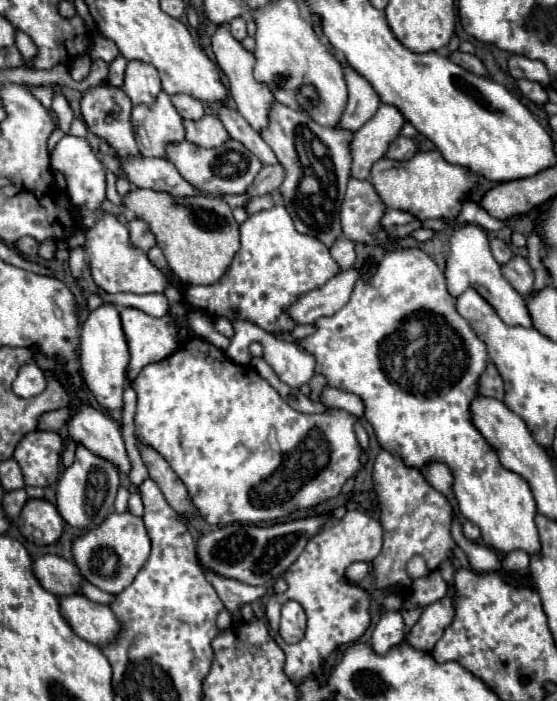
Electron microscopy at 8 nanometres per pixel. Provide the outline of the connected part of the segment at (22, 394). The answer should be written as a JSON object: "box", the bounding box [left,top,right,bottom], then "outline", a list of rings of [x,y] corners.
{"box":[13,364,45,398],"outline":[[[25,364],[21,366],[17,380],[13,382],[13,392],[19,398],[33,398],[43,392],[43,386],[45,386],[43,372],[33,364]]]}

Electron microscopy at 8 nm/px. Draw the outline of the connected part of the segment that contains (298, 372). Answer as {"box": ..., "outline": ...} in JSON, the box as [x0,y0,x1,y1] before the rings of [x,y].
{"box":[227,318,315,388],"outline":[[[233,318],[233,328],[235,328],[235,336],[231,338],[231,346],[227,348],[227,356],[237,362],[243,364],[243,340],[255,340],[263,346],[263,358],[267,360],[267,364],[277,372],[277,376],[289,384],[291,388],[299,388],[301,384],[307,384],[313,374],[315,374],[315,358],[313,354],[309,354],[307,350],[303,350],[301,346],[297,346],[295,342],[287,342],[287,340],[279,340],[273,334],[261,330],[259,326],[253,326],[253,322],[245,322],[245,318]]]}

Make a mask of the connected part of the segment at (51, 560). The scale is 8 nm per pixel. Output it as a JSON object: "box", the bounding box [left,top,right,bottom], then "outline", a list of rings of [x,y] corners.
{"box":[33,554,85,598],"outline":[[[53,554],[35,558],[33,572],[37,580],[41,582],[41,586],[59,598],[79,594],[85,582],[75,562],[65,560],[61,556],[53,556]]]}

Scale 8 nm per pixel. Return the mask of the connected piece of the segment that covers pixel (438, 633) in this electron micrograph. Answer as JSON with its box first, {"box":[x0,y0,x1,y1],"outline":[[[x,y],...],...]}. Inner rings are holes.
{"box":[407,584,455,652],"outline":[[[449,584],[447,596],[437,600],[435,604],[429,604],[417,624],[409,630],[407,642],[421,652],[431,652],[435,642],[443,636],[445,628],[451,624],[451,618],[455,614],[455,586]]]}

